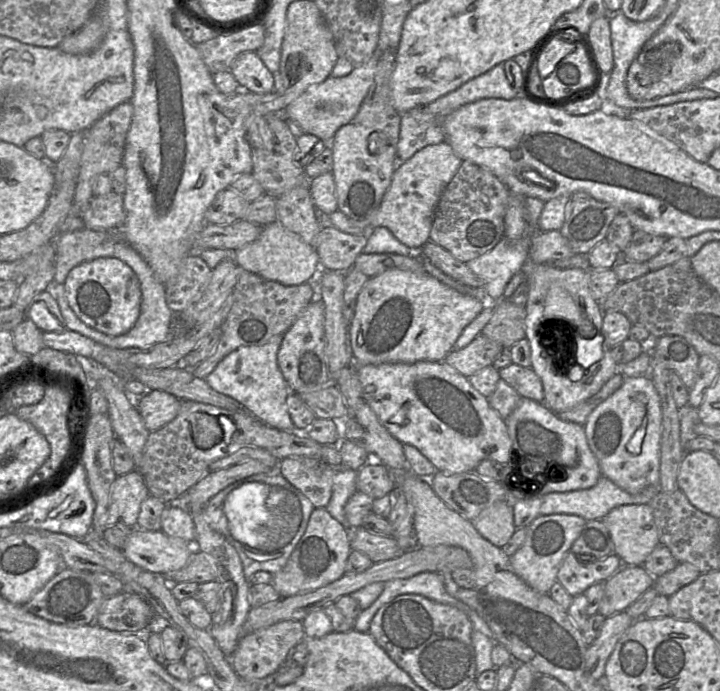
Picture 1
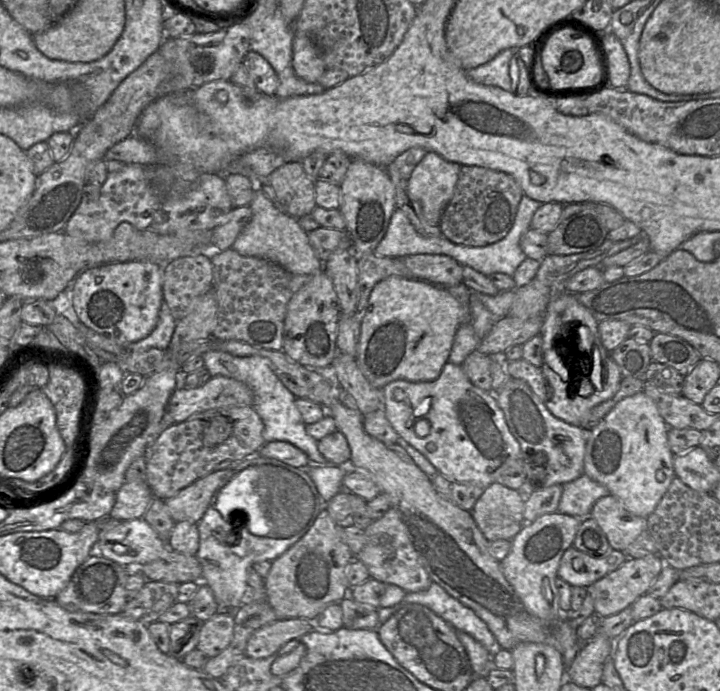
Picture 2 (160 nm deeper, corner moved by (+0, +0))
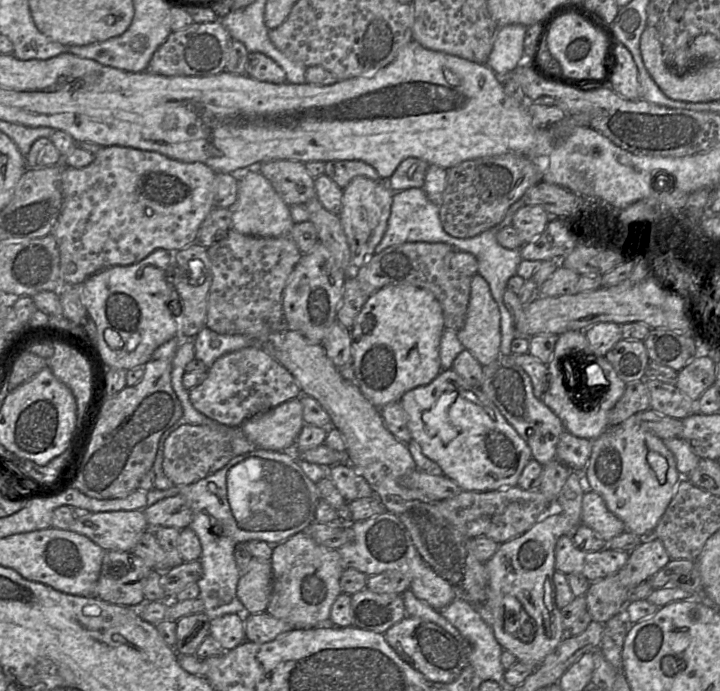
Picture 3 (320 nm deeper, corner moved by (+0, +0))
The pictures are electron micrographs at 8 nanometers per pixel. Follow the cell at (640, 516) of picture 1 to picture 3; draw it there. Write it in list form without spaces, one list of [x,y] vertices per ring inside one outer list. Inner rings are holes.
[[[591,489],[582,498],[581,523],[606,542],[626,530],[624,523],[607,508],[602,496]]]

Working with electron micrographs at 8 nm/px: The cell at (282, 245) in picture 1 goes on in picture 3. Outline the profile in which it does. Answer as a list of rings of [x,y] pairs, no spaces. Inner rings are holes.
[[[249,171],[239,180],[237,201],[230,209],[232,228],[241,234],[258,237],[287,236],[294,225],[290,207],[283,202],[271,183],[259,171]]]

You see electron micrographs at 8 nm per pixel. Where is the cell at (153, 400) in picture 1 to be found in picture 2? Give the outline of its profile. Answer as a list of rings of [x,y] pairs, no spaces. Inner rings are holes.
[[[218,375],[199,387],[175,389],[167,403],[167,413],[174,424],[199,412],[252,404],[253,392],[245,383]]]

